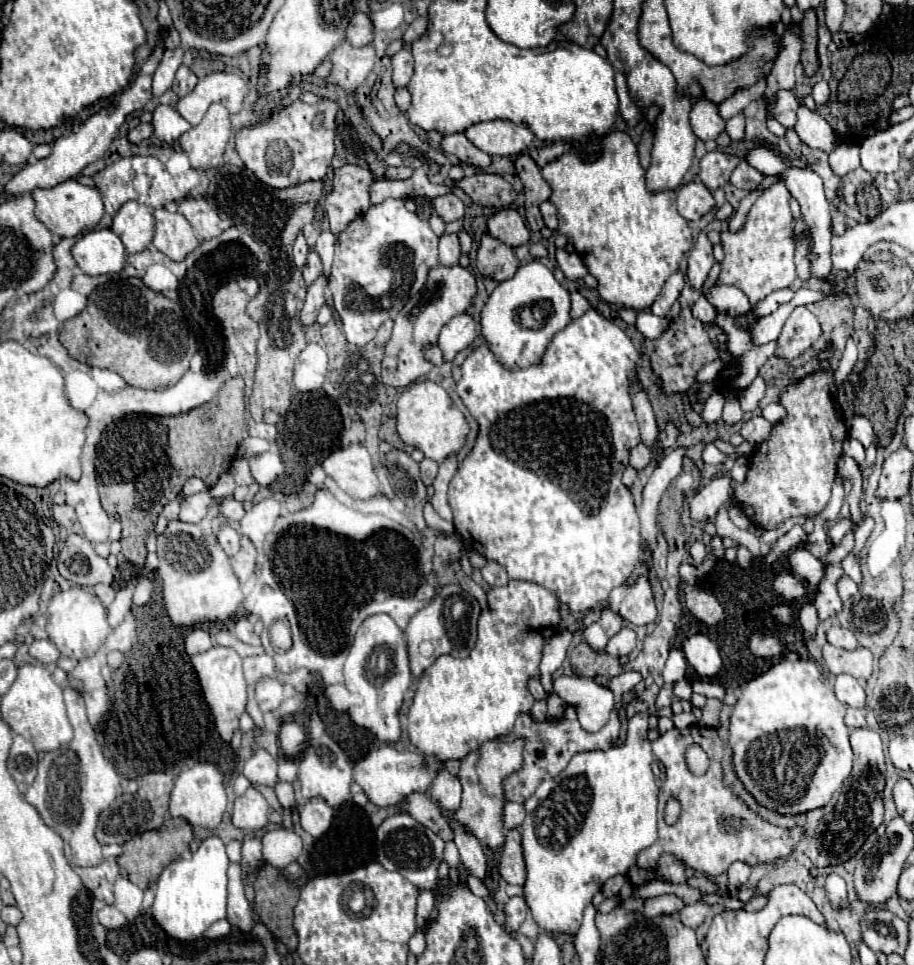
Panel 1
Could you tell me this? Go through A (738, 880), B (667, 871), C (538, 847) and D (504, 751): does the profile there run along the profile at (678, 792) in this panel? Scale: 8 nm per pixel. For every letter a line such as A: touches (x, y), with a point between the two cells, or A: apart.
A: touches (741, 861)
B: touches (673, 857)
C: touches (656, 825)
D: apart

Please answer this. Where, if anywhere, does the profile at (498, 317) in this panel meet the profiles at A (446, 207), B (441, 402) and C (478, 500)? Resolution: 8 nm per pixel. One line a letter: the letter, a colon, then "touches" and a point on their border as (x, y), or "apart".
A: apart
B: apart
C: touches (533, 362)

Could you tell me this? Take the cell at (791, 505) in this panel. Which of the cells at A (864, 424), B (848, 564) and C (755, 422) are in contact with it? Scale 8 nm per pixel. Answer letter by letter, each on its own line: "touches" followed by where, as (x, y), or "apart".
A: touches (846, 428)
B: apart
C: touches (766, 437)

